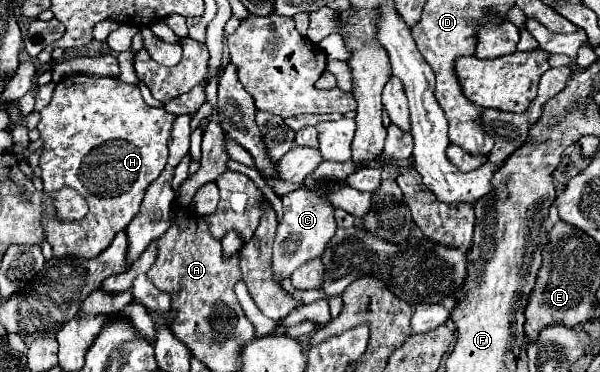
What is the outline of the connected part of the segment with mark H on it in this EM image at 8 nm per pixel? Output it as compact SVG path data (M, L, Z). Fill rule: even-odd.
M74 75L62 79L52 95L52 101L40 111L38 131L42 137L42 183L44 183L44 217L42 227L46 233L46 241L52 245L56 257L76 255L84 259L96 257L100 251L110 245L114 235L134 219L138 213L138 205L144 197L148 185L162 173L168 161L168 139L172 129L174 115L166 113L164 107L150 107L144 103L140 89L136 85L126 85L116 77L90 77L90 75ZM70 187L78 191L88 203L88 215L82 221L62 221L54 209L54 193L58 189Z

